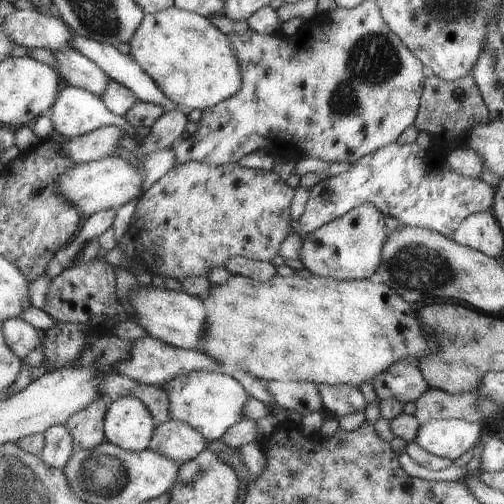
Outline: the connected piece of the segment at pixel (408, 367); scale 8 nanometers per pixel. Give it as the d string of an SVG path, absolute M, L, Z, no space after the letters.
M408 358L392 363L384 373L372 378L371 383L379 399L398 398L404 404L418 400L430 387L417 362Z

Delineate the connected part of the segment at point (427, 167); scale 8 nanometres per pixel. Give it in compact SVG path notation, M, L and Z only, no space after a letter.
M394 141L359 158L346 172L322 177L322 181L310 187L304 214L292 222L288 236L298 234L304 238L327 222L368 202L382 214L397 218L403 224L428 228L449 237L471 214L491 211L495 197L495 187L451 170L444 157L438 158L416 143L400 145Z

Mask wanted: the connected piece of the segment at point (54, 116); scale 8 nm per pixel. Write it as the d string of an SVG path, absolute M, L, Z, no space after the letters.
M65 85L49 115L58 132L71 138L110 125L130 129L128 118L114 114L100 95L72 85Z

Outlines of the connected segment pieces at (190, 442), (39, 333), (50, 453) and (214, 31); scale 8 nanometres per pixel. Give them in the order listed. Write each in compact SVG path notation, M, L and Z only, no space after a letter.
M168 419L155 428L148 450L160 452L166 458L182 464L202 453L206 449L207 441L203 434L194 430L192 426Z
M22 318L9 319L4 326L6 338L20 358L26 358L30 352L45 344L45 332Z
M64 425L53 426L45 432L47 443L42 458L54 468L64 469L78 450L72 430Z
M174 6L168 7L160 12L147 14L142 25L128 42L130 58L134 58L140 64L140 68L174 104L185 107L188 111L191 109L204 111L206 108L216 106L239 92L243 82L242 68L236 58L236 52L232 50L231 38L216 28L210 20L211 18L201 14Z

